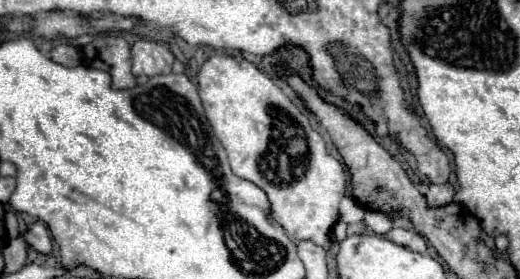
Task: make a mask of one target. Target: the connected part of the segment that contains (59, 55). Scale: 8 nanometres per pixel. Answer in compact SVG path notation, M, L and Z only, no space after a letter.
M58 43L58 45L52 49L50 57L52 57L54 61L58 61L60 65L66 65L66 67L76 67L76 65L82 63L82 53L80 53L80 49L78 49L78 47L72 47L72 45L68 45L68 43Z

